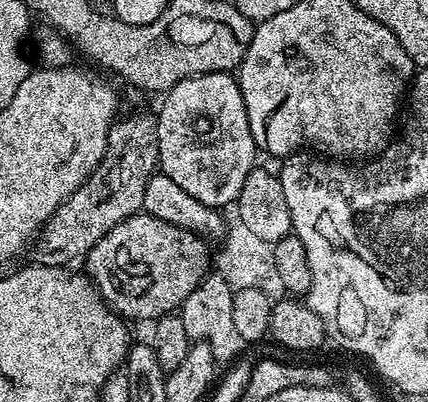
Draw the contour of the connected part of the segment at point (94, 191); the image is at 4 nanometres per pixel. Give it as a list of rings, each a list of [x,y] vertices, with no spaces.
[[[136,113],[124,120],[115,120],[113,126],[109,129],[109,149],[108,156],[102,159],[97,169],[88,176],[84,185],[76,189],[63,201],[56,209],[56,213],[42,228],[33,244],[34,251],[33,262],[43,267],[60,267],[63,265],[73,264],[73,259],[81,260],[87,251],[91,251],[120,221],[128,217],[139,214],[142,211],[142,202],[144,201],[144,189],[148,189],[148,181],[156,173],[159,159],[159,141],[157,116],[148,113]]]

